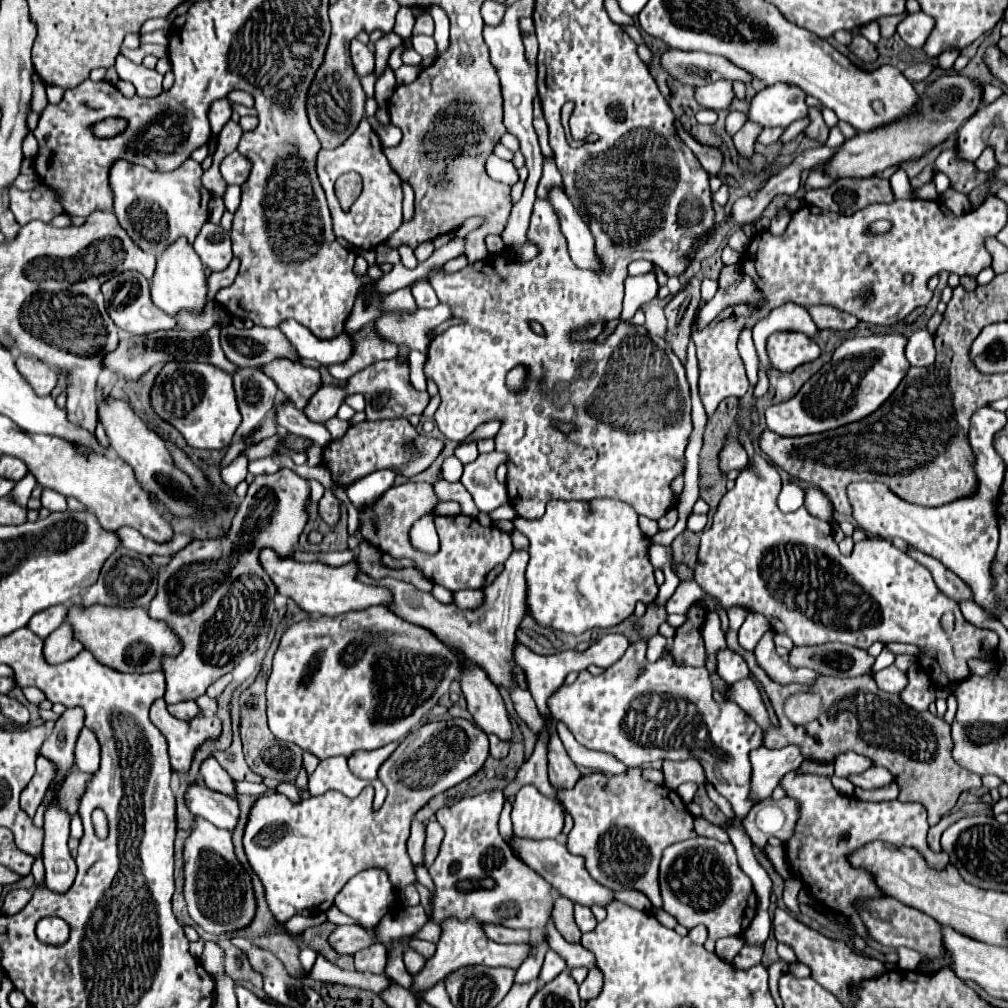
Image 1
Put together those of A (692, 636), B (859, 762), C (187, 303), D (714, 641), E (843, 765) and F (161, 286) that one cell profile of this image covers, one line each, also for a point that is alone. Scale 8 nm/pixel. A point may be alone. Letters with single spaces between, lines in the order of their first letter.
A
B E
C F
D

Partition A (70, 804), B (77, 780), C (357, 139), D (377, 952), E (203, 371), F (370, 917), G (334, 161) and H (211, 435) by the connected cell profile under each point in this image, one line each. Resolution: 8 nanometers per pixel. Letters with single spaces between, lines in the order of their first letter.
A B
C G
D
E H
F

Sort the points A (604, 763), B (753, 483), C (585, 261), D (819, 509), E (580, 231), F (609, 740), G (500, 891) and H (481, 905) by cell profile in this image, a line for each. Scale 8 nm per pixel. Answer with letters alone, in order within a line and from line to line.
A
B
C E
D
F
G H

